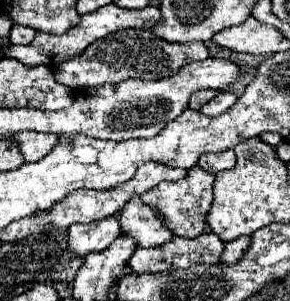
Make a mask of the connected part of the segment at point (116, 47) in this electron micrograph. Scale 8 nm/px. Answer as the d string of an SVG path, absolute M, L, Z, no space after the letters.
M127 28L105 36L103 40L95 40L79 58L67 60L55 68L55 78L71 88L91 88L101 84L115 84L127 78L139 80L159 80L171 74L177 74L179 68L207 58L209 52L203 42L187 42L187 44L169 44L165 40L155 38L147 28Z

